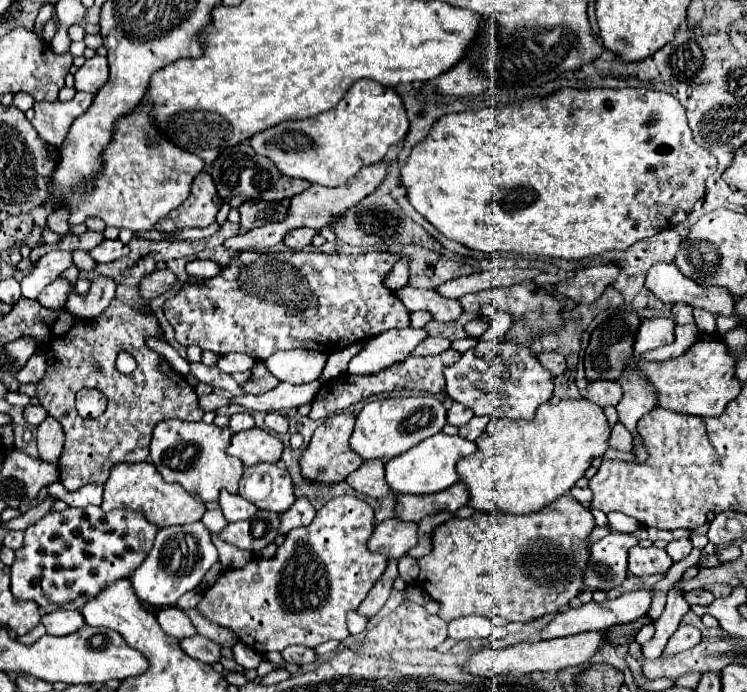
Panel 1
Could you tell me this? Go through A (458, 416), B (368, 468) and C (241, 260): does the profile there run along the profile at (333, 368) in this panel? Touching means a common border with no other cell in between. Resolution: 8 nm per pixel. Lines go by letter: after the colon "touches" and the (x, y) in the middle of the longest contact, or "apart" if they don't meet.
A: apart
B: apart
C: touches (345, 347)

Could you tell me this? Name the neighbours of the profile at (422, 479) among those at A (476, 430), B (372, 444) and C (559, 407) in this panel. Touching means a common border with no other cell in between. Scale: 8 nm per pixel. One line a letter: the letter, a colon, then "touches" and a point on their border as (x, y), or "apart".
A: touches (466, 438)
B: touches (413, 446)
C: touches (464, 458)

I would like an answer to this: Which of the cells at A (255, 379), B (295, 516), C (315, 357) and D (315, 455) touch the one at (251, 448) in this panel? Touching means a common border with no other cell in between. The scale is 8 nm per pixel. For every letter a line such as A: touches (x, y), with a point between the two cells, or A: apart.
A: apart
B: apart
C: apart
D: apart

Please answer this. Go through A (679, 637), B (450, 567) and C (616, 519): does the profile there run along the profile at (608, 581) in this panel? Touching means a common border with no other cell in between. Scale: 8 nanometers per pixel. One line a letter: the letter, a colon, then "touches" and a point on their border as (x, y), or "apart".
A: apart
B: touches (586, 565)
C: touches (620, 532)

